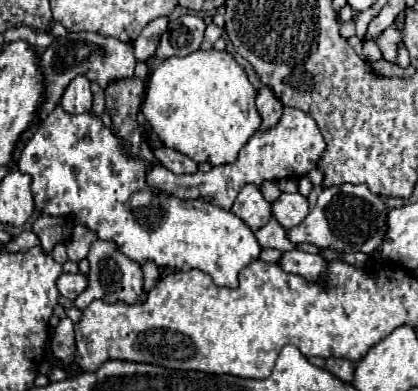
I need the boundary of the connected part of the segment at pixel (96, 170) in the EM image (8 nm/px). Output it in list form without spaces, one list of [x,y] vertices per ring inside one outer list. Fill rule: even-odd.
[[[56,106],[38,126],[34,136],[26,142],[16,162],[18,170],[32,176],[32,194],[34,206],[44,216],[72,216],[82,222],[88,230],[96,232],[100,240],[112,240],[116,248],[136,260],[140,266],[154,262],[158,268],[176,268],[192,270],[200,268],[210,274],[218,288],[236,288],[238,272],[248,266],[260,254],[260,244],[254,238],[254,232],[230,210],[224,210],[208,200],[180,200],[168,196],[160,190],[148,188],[144,176],[152,168],[150,162],[134,158],[126,142],[116,136],[116,132],[102,124],[102,120],[90,112],[68,114],[64,108]]]

